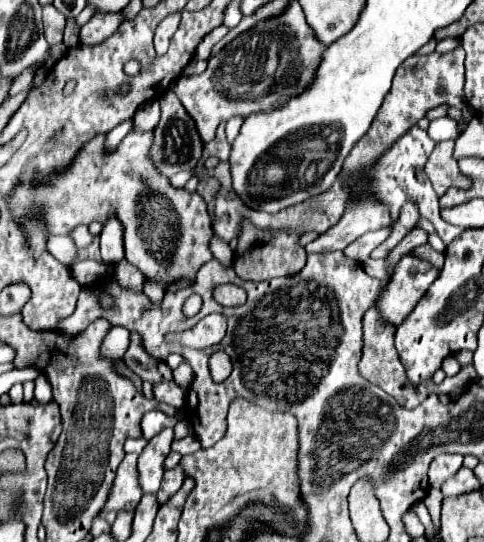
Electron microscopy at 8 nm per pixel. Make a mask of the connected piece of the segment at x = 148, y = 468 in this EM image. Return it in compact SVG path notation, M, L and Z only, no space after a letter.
M167 427L159 435L155 435L143 449L139 457L139 483L145 493L159 491L159 483L165 473L163 461L171 451L171 441L173 441L173 429Z

